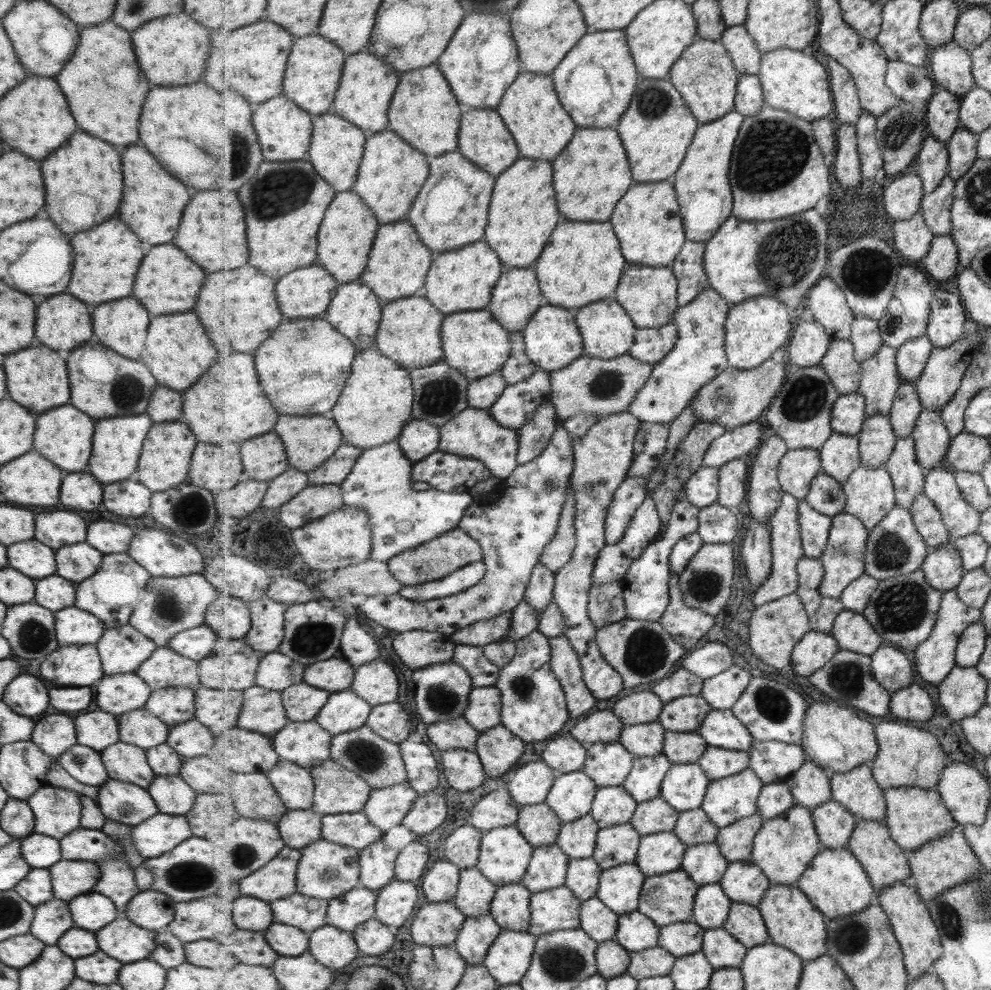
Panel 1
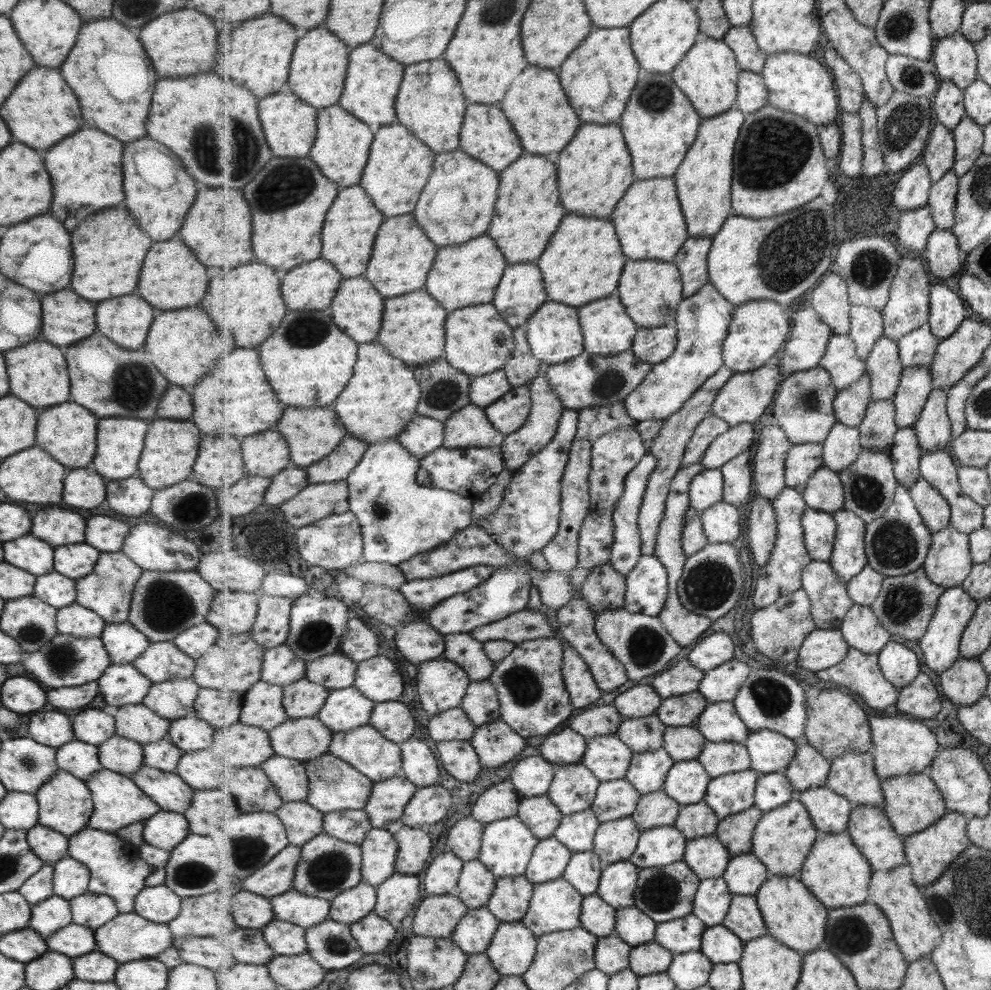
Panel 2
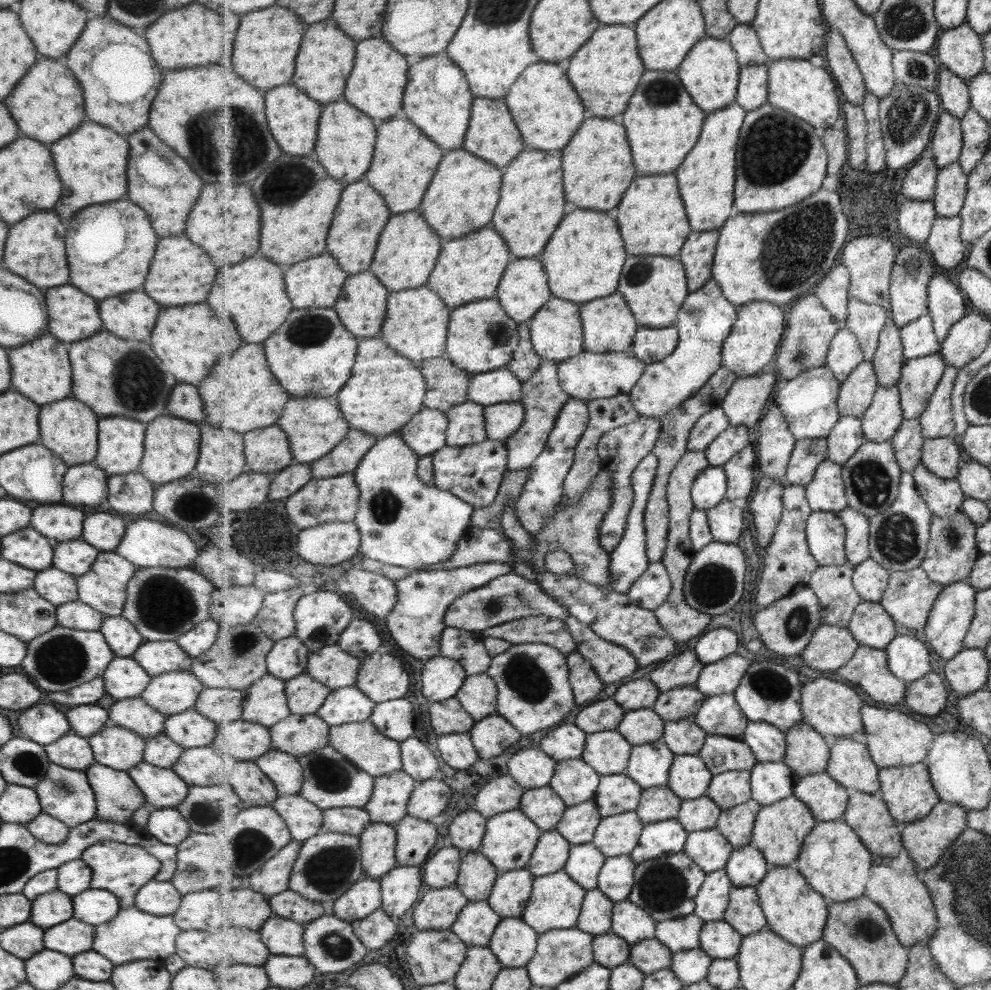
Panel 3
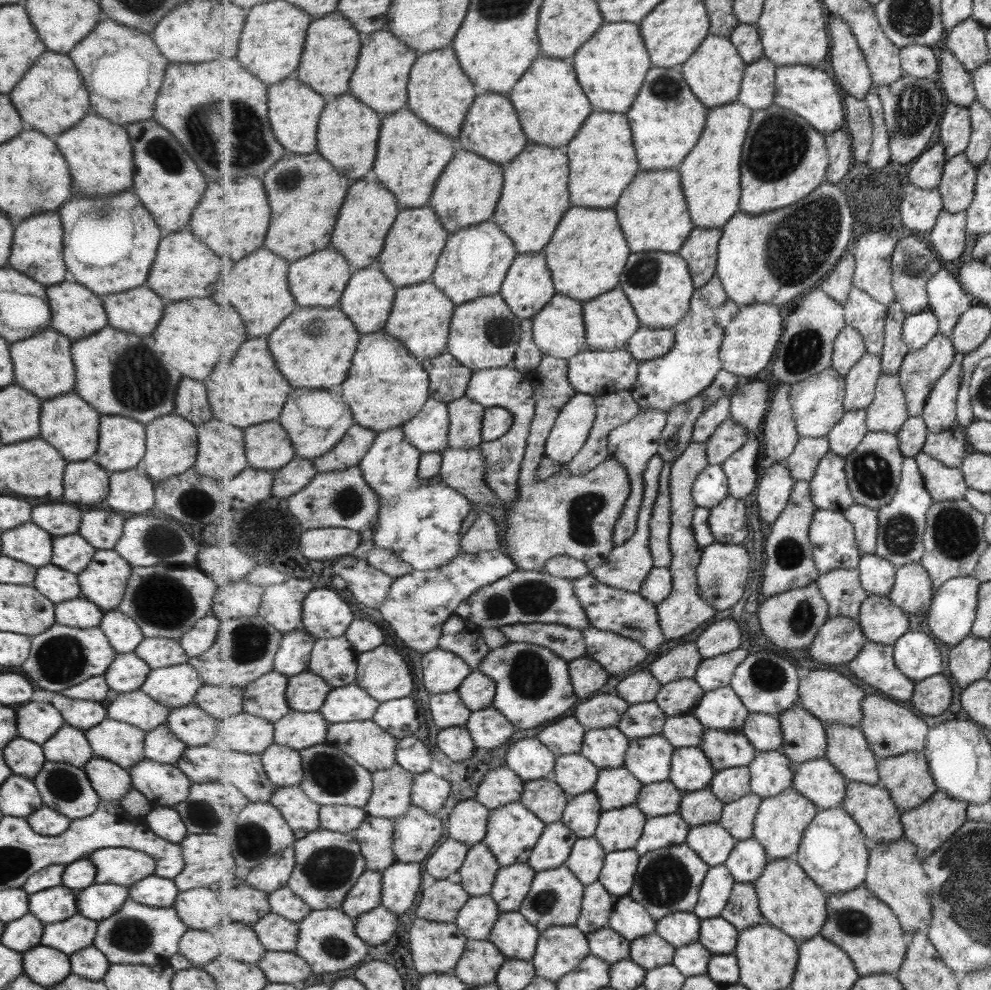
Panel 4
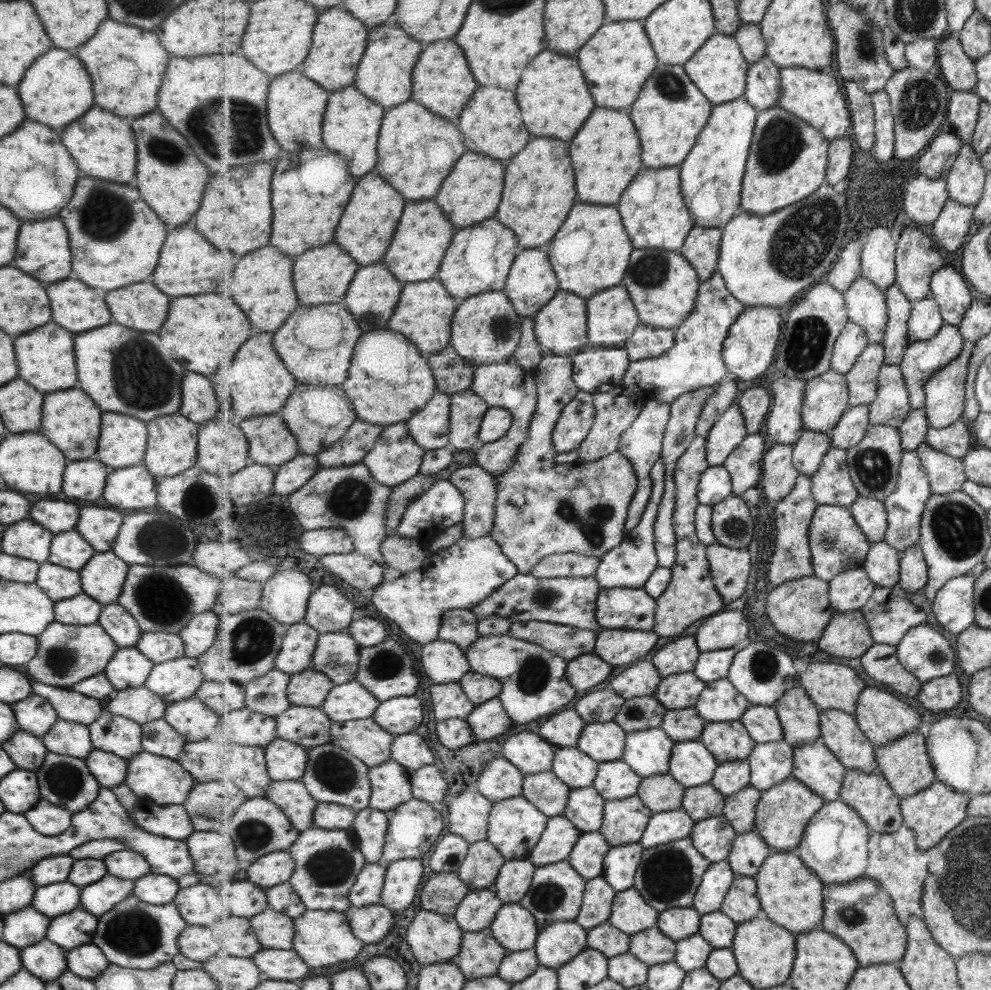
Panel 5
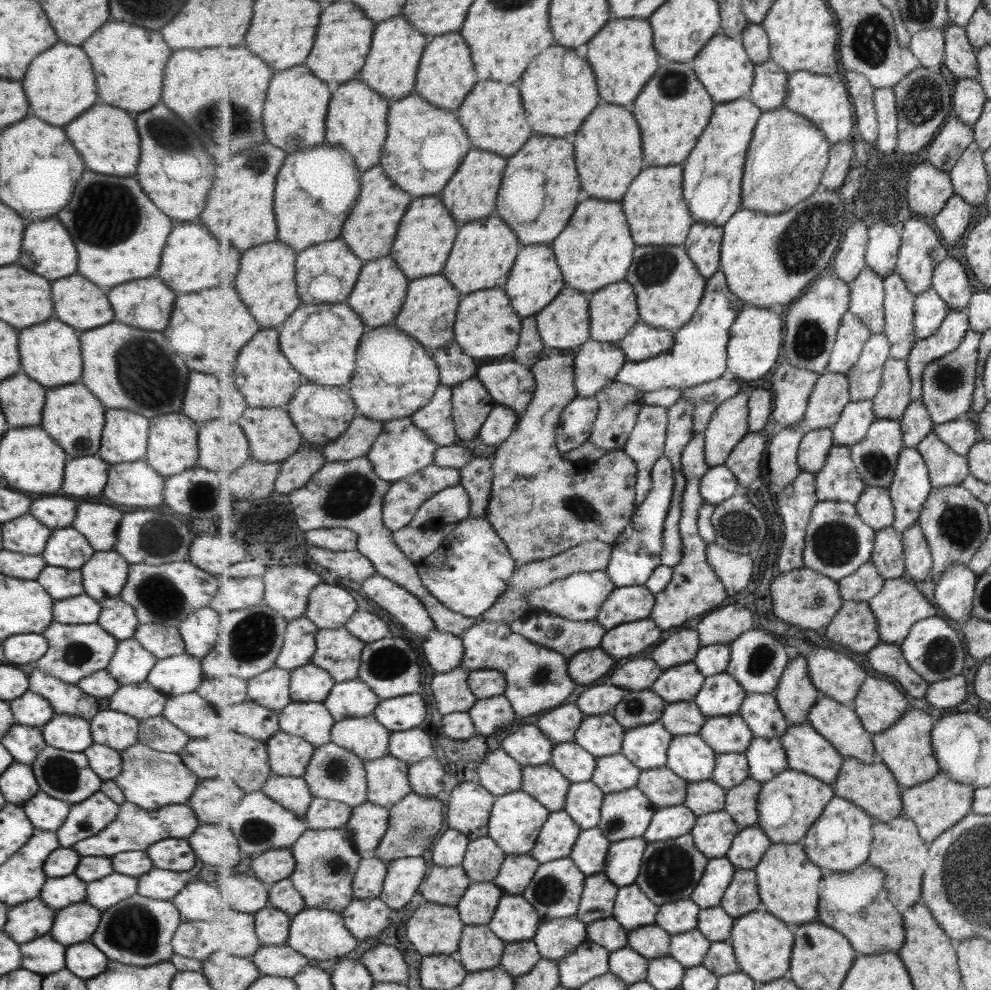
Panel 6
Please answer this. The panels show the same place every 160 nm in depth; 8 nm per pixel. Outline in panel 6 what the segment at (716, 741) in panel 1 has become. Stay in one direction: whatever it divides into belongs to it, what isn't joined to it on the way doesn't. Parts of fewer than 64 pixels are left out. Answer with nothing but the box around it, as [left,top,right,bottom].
[694,672,747,717]

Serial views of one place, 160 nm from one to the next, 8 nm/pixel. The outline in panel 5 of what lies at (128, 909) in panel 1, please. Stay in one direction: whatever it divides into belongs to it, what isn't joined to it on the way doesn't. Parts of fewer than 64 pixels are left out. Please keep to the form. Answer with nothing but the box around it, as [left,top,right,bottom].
[132,873,180,904]

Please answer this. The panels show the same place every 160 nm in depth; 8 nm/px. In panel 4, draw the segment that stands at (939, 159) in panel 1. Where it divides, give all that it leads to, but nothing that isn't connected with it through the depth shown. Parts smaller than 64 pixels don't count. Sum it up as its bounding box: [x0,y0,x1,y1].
[938,102,974,159]

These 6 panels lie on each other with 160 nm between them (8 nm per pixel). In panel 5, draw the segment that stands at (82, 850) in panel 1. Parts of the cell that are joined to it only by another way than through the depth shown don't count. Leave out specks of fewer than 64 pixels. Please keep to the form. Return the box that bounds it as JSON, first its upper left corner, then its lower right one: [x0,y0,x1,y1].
[102,848,150,880]

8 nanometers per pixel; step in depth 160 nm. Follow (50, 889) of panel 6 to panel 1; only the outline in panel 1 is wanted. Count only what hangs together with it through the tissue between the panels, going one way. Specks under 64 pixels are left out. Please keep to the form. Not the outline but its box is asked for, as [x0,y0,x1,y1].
[28,898,73,946]

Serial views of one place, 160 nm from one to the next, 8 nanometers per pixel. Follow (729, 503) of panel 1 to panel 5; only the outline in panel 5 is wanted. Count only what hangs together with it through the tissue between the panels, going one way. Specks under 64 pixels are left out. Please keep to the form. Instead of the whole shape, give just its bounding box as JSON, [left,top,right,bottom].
[724,433,765,496]

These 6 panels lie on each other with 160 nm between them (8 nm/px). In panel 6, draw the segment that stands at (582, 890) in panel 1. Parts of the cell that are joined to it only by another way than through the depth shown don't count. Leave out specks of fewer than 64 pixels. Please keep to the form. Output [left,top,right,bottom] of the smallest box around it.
[571,827,612,877]

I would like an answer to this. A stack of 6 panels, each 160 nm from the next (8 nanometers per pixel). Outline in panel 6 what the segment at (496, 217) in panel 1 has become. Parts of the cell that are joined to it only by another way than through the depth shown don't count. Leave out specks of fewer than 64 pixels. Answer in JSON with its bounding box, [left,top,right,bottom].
[495,134,581,245]

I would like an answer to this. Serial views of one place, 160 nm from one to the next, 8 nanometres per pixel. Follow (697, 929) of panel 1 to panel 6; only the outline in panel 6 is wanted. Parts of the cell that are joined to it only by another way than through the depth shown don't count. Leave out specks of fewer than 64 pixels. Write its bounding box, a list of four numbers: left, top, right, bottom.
[655,898,702,935]

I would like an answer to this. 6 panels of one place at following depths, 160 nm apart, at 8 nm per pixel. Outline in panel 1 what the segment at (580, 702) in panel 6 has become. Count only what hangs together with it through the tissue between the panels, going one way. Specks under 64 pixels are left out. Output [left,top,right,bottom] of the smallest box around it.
[569,709,625,744]

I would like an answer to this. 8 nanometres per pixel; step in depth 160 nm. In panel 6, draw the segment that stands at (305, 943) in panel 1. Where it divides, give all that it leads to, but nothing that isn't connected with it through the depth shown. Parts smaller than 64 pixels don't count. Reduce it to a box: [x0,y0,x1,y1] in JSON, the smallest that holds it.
[256,905,293,946]

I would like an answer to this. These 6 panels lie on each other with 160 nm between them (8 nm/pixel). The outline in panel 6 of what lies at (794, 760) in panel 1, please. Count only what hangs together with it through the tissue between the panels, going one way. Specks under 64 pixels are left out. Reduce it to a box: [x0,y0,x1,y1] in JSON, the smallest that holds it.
[739,694,791,739]

